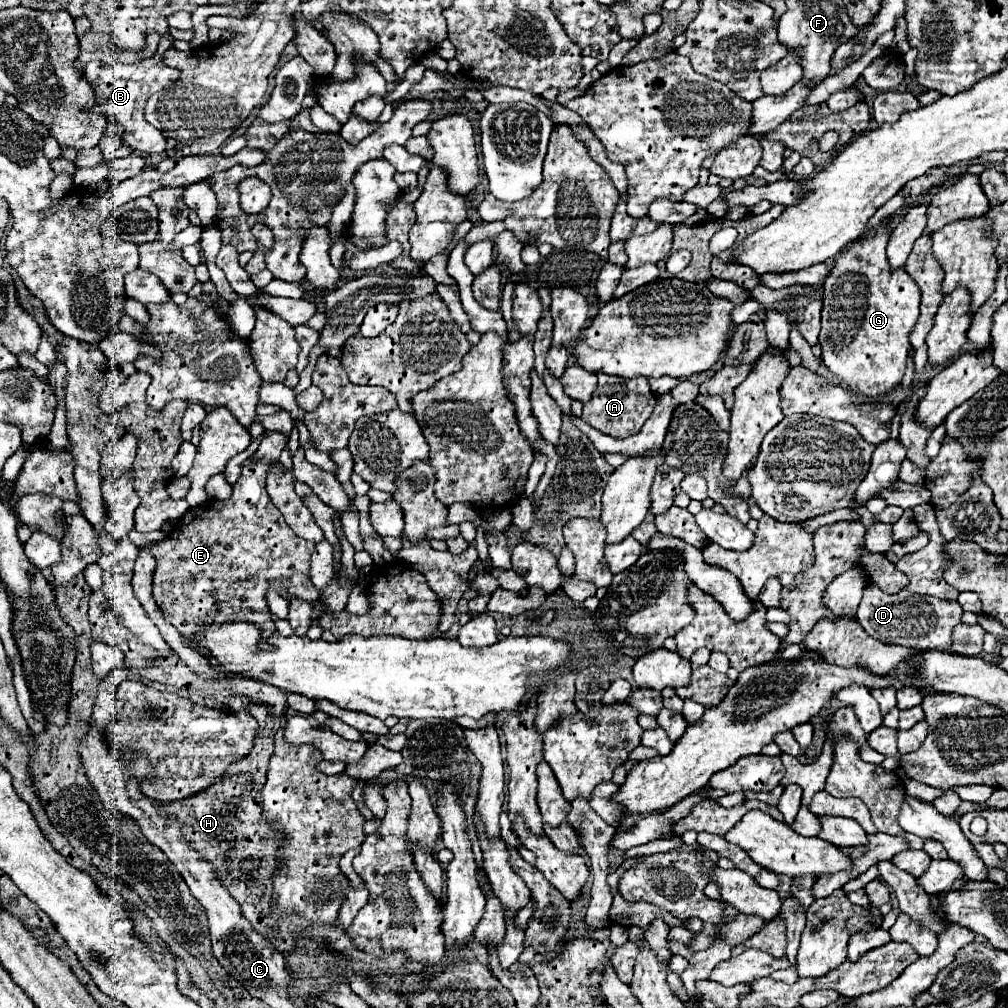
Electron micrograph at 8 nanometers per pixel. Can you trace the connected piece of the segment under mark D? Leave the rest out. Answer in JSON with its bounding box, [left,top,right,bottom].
[856,583,962,651]

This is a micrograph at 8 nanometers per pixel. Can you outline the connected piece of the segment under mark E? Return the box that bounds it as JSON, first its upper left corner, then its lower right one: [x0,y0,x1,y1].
[150,431,319,639]

